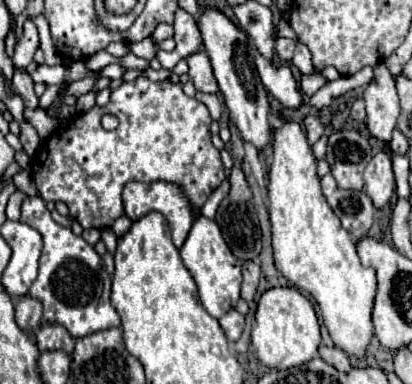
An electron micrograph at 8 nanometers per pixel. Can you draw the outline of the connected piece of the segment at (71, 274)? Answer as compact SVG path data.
M26 196L22 202L20 222L40 232L44 248L40 256L40 272L30 288L30 296L40 300L44 306L46 324L62 324L68 334L78 340L94 332L120 326L120 316L110 304L110 276L96 250L76 236L70 228L60 226L52 220L44 200L40 196Z

